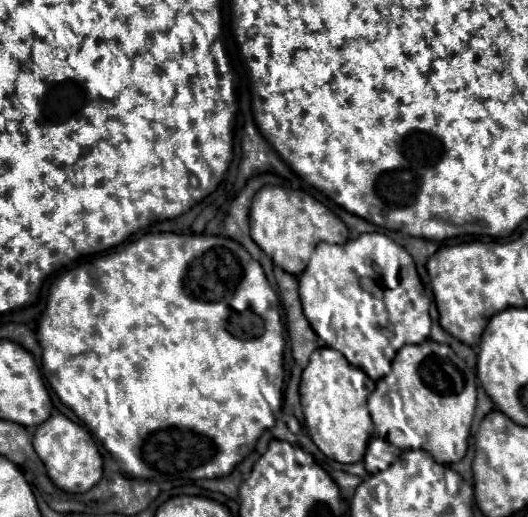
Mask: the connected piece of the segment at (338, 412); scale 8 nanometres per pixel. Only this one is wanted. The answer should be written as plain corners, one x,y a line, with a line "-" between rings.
321,347
311,355
301,377
301,405
309,437
329,459
339,463
363,461
363,453
373,433
373,421
367,409
367,397
373,391
375,381
361,369
353,367
343,353
331,347

